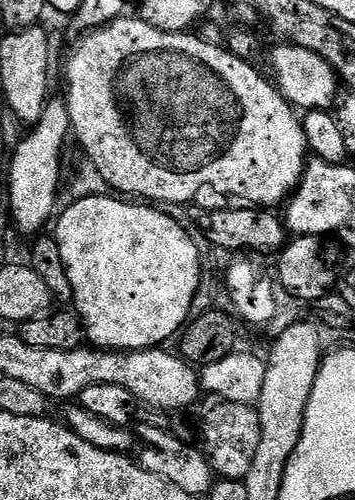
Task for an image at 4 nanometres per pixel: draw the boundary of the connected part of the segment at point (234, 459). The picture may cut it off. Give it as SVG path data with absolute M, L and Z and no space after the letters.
M207 396L202 404L199 412L199 424L203 427L201 451L207 457L207 465L216 477L246 481L249 466L253 466L253 454L257 454L257 442L261 442L258 411L252 405L229 402L220 396Z

